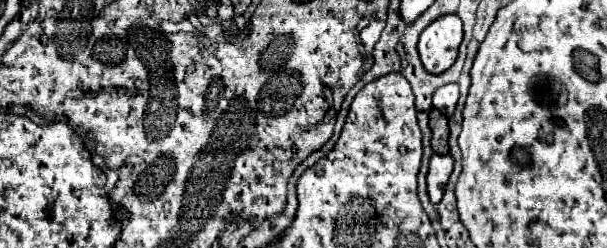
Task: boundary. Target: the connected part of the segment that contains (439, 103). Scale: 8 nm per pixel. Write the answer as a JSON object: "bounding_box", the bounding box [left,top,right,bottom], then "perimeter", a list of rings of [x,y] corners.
{"bounding_box":[433,84,459,116],"perimeter":[[[445,84],[433,94],[433,106],[437,110],[441,110],[445,116],[453,114],[457,100],[459,100],[459,86],[457,84]]]}

